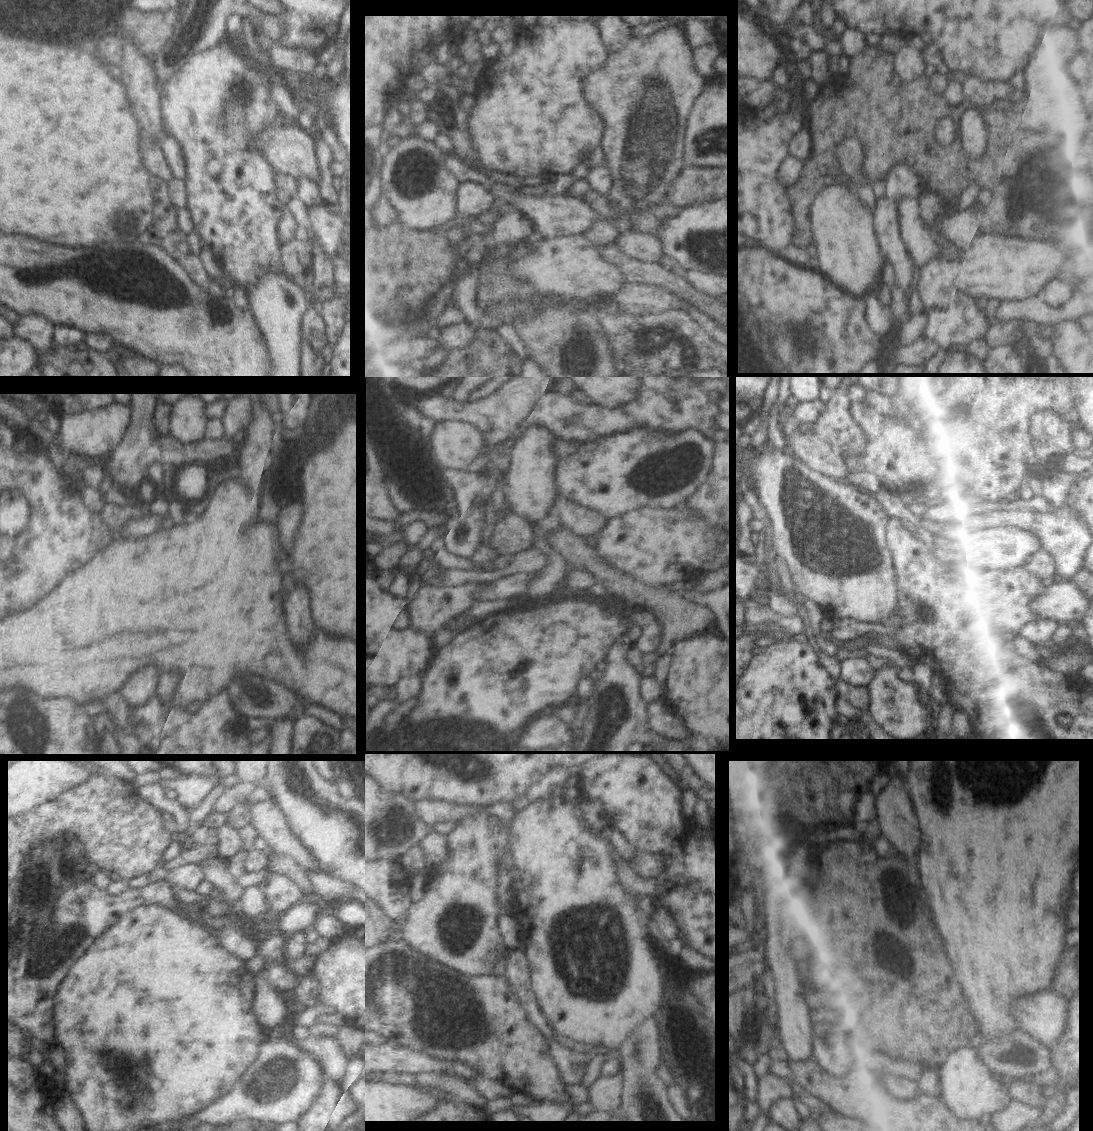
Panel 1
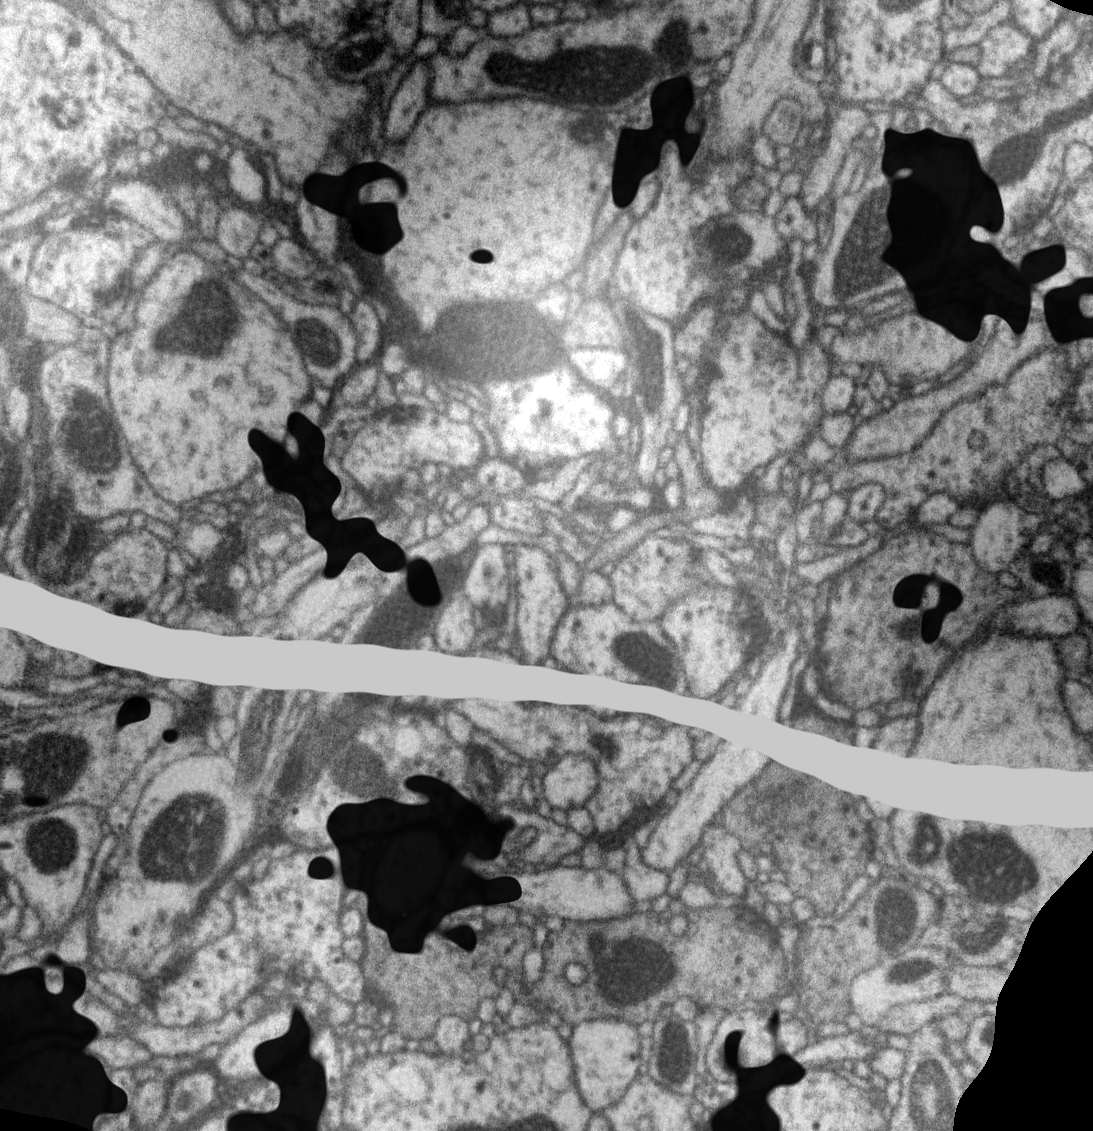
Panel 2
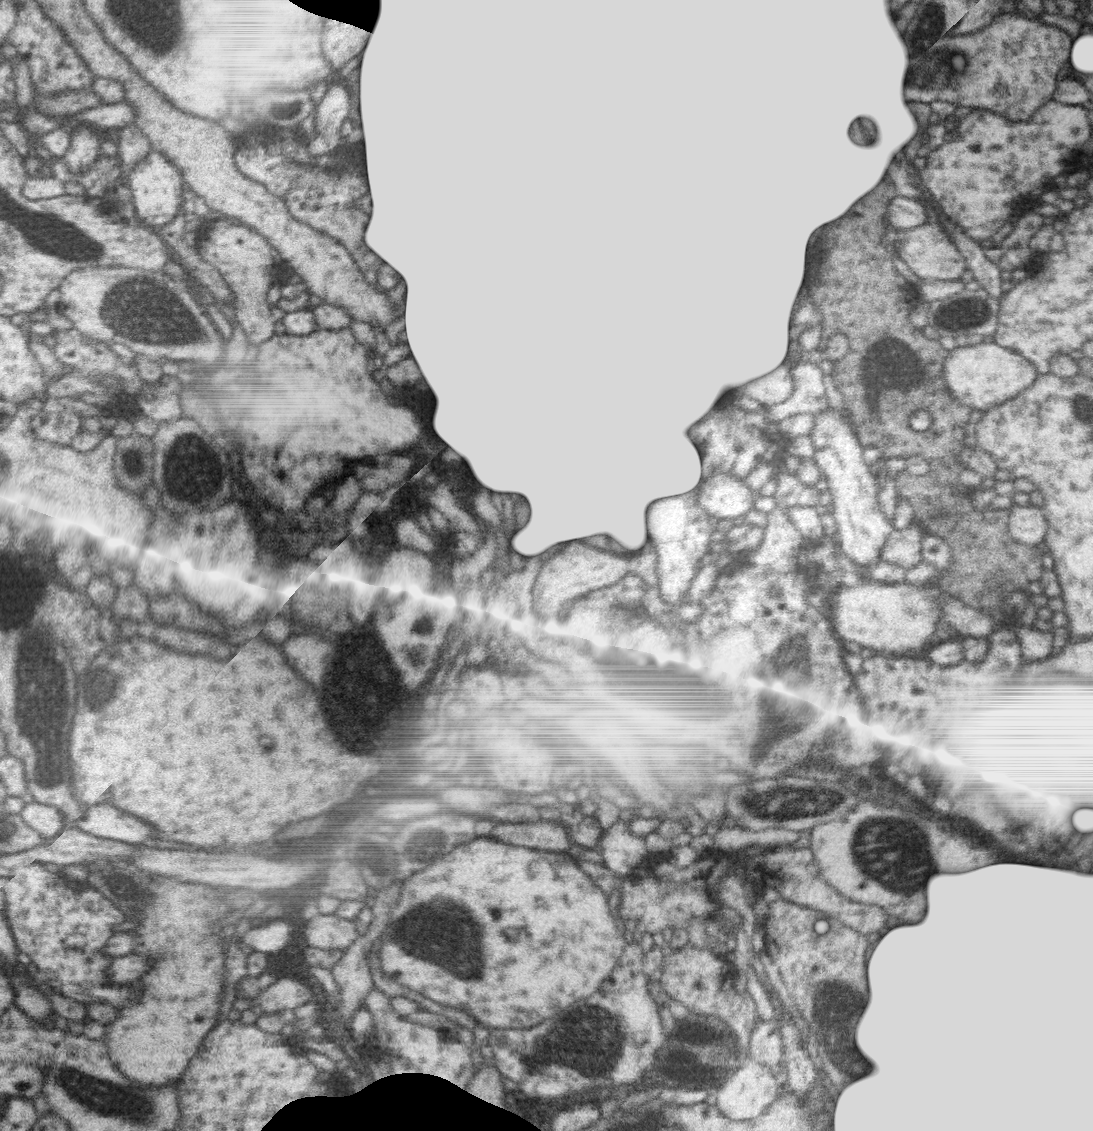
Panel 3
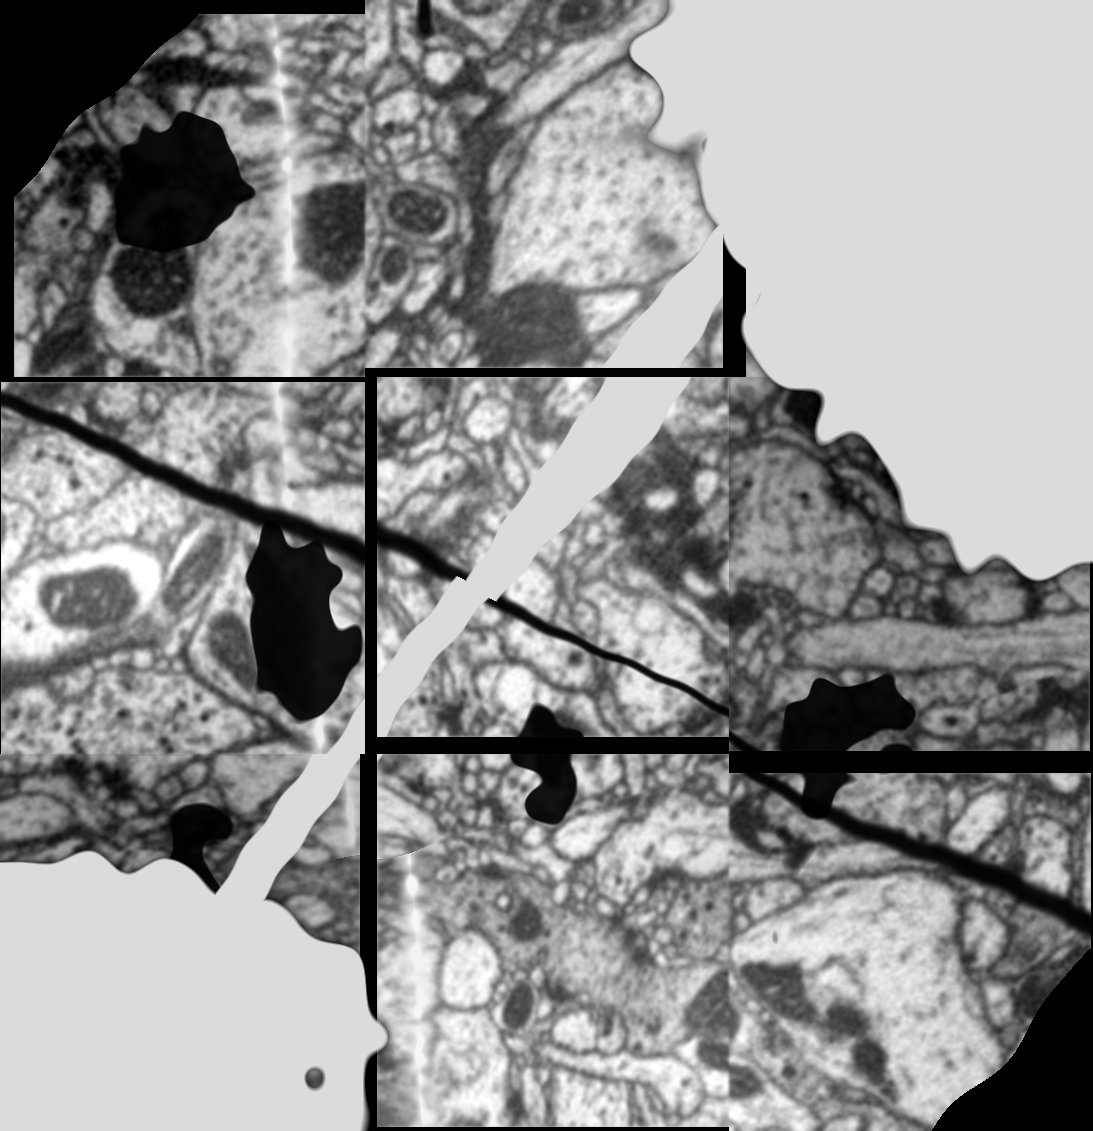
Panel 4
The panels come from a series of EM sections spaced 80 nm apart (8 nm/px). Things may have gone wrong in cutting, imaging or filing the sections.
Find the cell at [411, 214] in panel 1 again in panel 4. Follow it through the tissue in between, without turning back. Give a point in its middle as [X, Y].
[579, 1031]

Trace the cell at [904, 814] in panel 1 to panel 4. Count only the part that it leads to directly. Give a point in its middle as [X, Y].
[765, 898]

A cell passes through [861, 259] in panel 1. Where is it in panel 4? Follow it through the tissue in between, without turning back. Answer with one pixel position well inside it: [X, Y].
[252, 763]

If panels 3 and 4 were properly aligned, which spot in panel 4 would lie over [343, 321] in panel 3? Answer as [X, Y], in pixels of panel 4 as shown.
[845, 615]

